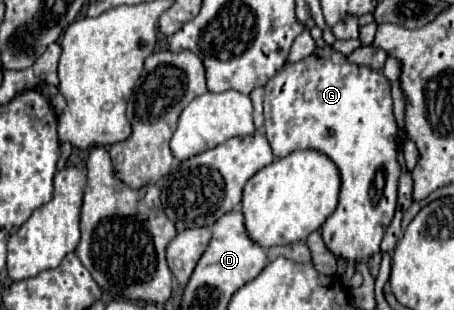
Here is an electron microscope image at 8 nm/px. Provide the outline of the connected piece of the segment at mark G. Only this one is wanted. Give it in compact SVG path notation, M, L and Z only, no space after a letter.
M332 47L316 49L312 55L296 63L284 63L284 67L278 69L276 75L266 83L264 117L266 137L276 157L286 157L298 149L316 149L336 163L342 177L340 201L336 211L324 221L322 237L336 257L350 259L352 263L368 261L374 253L380 251L380 241L394 217L398 177L402 173L398 163L400 137L392 111L390 81L382 71L350 63L346 55Z

